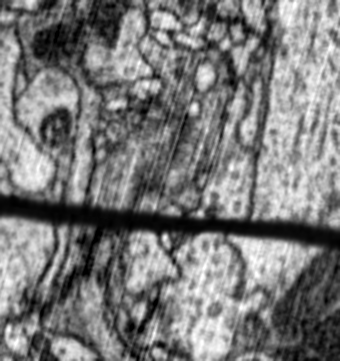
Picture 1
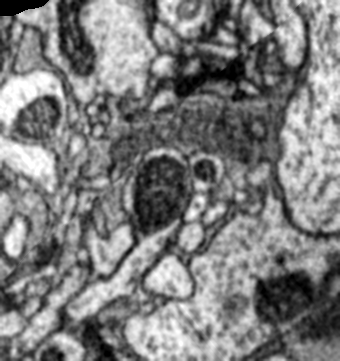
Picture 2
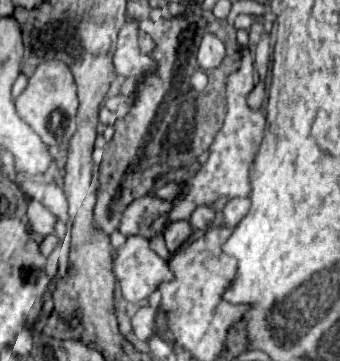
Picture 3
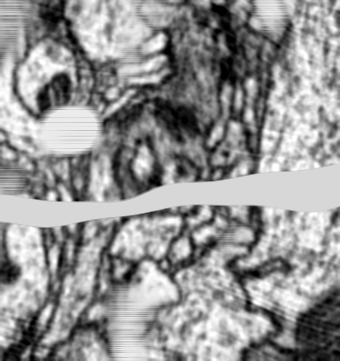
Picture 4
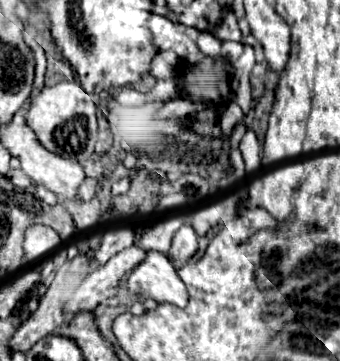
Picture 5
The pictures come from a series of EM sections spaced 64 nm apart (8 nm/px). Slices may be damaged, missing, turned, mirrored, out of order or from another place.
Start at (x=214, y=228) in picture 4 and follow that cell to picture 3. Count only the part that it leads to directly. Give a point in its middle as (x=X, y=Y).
(x=203, y=217)

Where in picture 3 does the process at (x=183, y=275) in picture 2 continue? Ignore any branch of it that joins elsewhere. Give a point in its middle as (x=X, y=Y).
(x=140, y=271)

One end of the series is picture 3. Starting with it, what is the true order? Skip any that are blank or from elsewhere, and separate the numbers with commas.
3, 1, 4, 5, 2

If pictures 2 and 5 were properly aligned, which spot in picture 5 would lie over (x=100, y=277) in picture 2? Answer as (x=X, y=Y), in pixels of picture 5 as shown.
(x=89, y=276)

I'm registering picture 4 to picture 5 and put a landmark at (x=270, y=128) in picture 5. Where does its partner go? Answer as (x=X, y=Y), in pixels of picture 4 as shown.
(x=269, y=110)

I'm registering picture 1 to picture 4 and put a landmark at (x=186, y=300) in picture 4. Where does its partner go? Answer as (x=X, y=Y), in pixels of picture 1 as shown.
(x=188, y=281)

